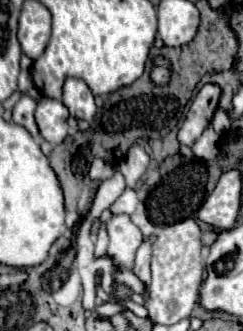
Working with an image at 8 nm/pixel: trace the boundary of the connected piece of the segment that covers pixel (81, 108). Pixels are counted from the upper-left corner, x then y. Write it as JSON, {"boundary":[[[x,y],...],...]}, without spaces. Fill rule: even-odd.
{"boundary":[[[67,78],[63,84],[63,104],[69,108],[71,116],[77,120],[85,120],[91,122],[97,106],[95,106],[95,98],[93,92],[89,90],[87,82],[81,78]]]}

